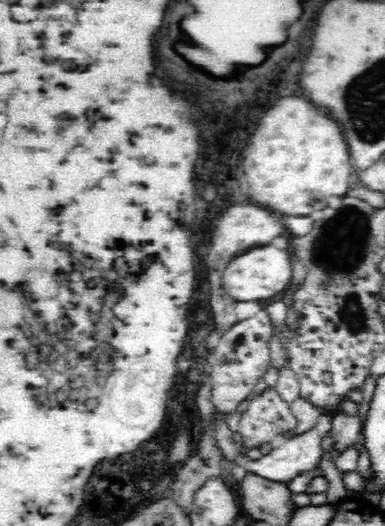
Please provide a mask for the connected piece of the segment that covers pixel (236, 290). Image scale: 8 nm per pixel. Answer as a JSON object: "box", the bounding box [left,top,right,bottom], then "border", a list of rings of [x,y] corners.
{"box":[224,247,292,301],"border":[[[262,247],[252,249],[250,253],[232,261],[224,273],[224,291],[234,301],[268,300],[280,291],[285,291],[292,283],[292,263],[288,251],[280,247]]]}

